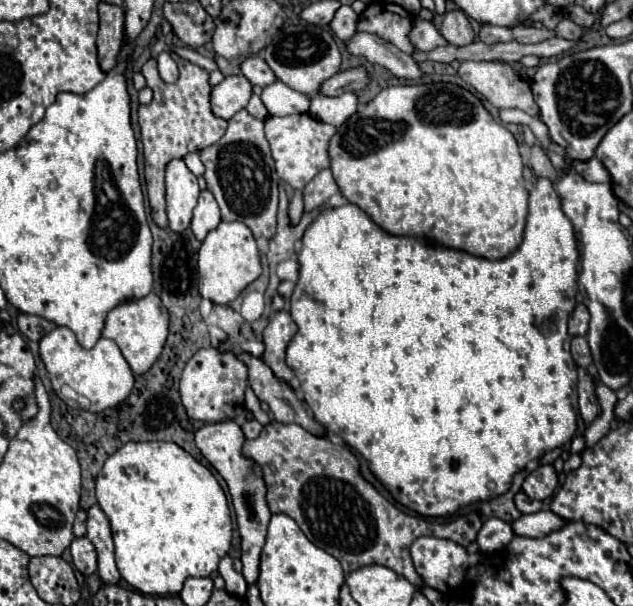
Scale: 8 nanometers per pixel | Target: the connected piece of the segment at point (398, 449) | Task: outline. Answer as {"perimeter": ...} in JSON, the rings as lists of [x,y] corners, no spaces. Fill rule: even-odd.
{"perimeter":[[[545,177],[537,179],[531,195],[529,195],[528,202],[528,214],[525,225],[525,237],[523,237],[523,243],[519,245],[519,249],[515,253],[511,253],[509,257],[505,259],[499,259],[499,261],[489,261],[489,259],[483,259],[483,257],[475,257],[471,253],[465,253],[465,251],[457,251],[457,249],[449,249],[449,247],[441,247],[441,245],[431,245],[431,243],[423,243],[421,239],[417,237],[399,237],[399,235],[391,235],[387,233],[385,229],[381,229],[363,209],[359,209],[357,205],[353,203],[347,203],[347,205],[341,205],[341,207],[325,207],[319,217],[307,227],[307,231],[303,233],[303,239],[301,239],[303,247],[301,251],[297,253],[297,261],[299,261],[299,281],[295,285],[295,291],[291,295],[291,317],[293,321],[297,323],[297,333],[295,337],[291,339],[291,343],[287,345],[287,365],[291,365],[295,377],[299,380],[300,386],[296,390],[297,395],[301,400],[304,399],[305,403],[311,407],[315,419],[327,429],[327,431],[333,431],[335,435],[343,437],[343,441],[347,445],[351,445],[353,449],[357,449],[371,465],[371,471],[375,473],[377,479],[381,479],[381,483],[391,491],[391,495],[407,505],[409,509],[417,511],[419,515],[425,515],[425,517],[441,517],[441,515],[453,515],[459,507],[465,507],[469,503],[475,503],[475,501],[485,501],[485,499],[491,499],[495,495],[501,495],[509,489],[511,485],[511,479],[517,471],[521,471],[529,461],[533,459],[541,459],[543,453],[555,449],[555,447],[561,447],[565,445],[567,441],[571,441],[575,429],[577,429],[577,415],[579,415],[579,407],[577,407],[577,365],[569,353],[569,343],[571,343],[571,337],[567,333],[567,319],[571,315],[571,311],[575,309],[575,295],[577,295],[577,257],[579,257],[579,251],[577,251],[577,241],[575,241],[575,233],[573,233],[573,225],[571,221],[565,217],[563,209],[561,209],[561,199],[557,195],[557,191],[553,189],[553,183]]]}

